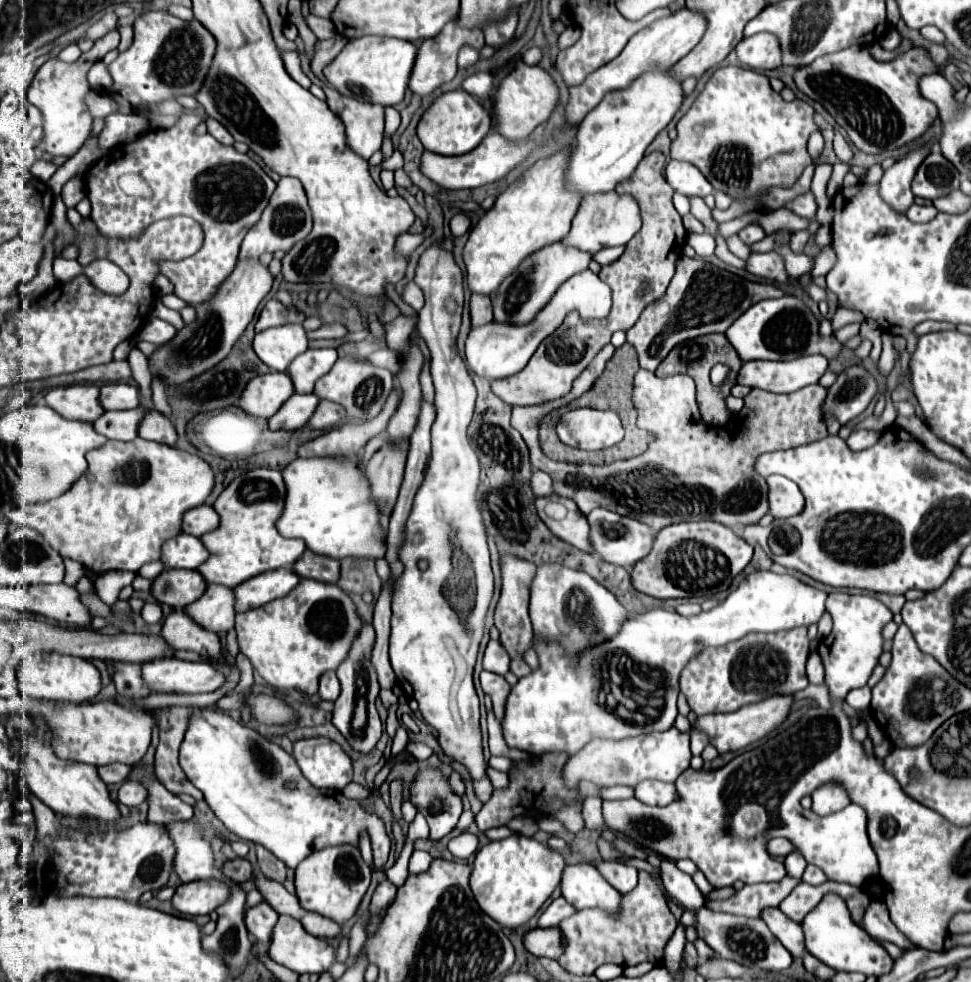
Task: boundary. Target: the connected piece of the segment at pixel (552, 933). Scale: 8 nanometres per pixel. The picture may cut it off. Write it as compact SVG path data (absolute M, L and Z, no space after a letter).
M536 928L524 936L524 946L534 956L546 956L558 960L564 952L560 928Z

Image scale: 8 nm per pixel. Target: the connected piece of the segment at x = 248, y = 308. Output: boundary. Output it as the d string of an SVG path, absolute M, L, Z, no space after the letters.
M240 258L234 272L222 282L218 296L210 300L204 310L196 310L196 322L186 324L168 344L160 346L150 356L150 370L160 374L170 384L180 384L216 366L230 354L232 344L242 336L244 328L254 318L258 304L270 292L272 282L274 278L270 270L262 266L258 258Z

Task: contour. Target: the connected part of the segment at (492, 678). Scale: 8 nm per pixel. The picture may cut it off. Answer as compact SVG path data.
M482 670L482 674L480 674L480 682L482 682L482 690L486 694L490 694L490 698L492 698L496 716L502 718L504 716L506 696L510 692L510 684L504 680L504 676L494 674L494 672L486 672L486 670Z

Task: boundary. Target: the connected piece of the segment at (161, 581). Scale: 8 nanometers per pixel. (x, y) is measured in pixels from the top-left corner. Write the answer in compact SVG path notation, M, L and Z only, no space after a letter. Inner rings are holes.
M164 570L160 576L152 580L152 596L160 604L168 604L172 608L184 608L196 602L206 590L206 582L198 572L188 570Z

